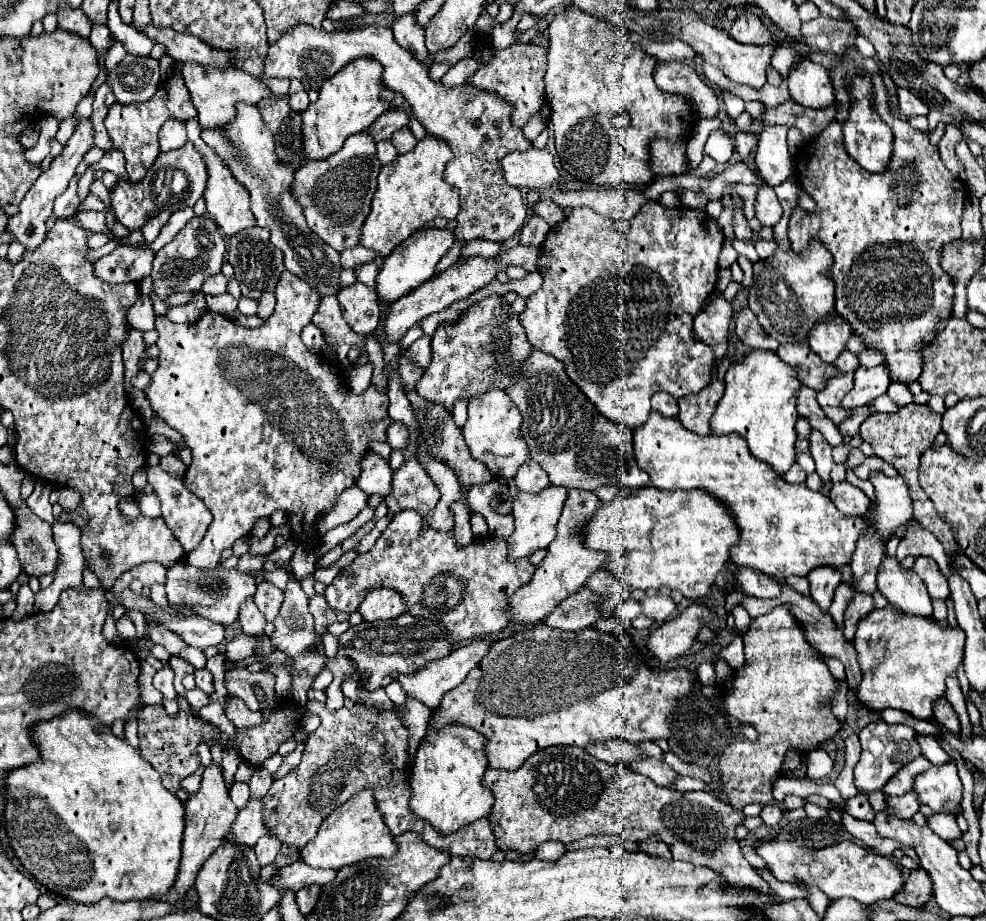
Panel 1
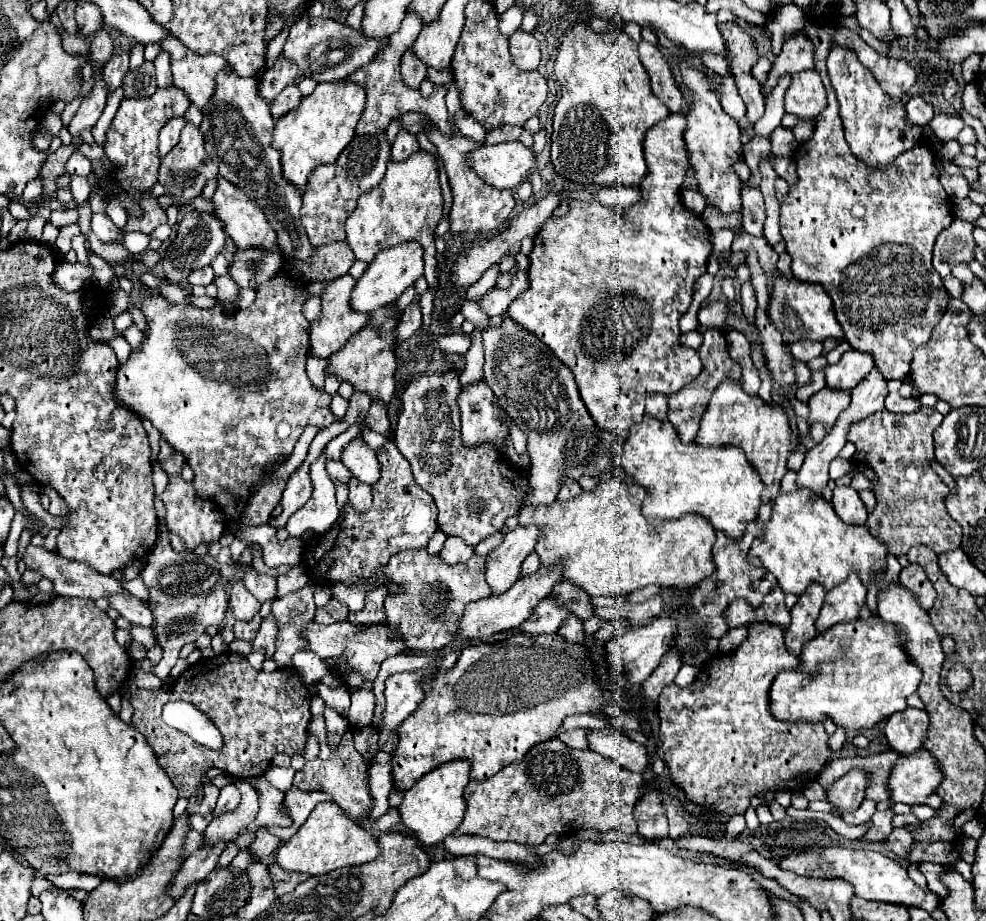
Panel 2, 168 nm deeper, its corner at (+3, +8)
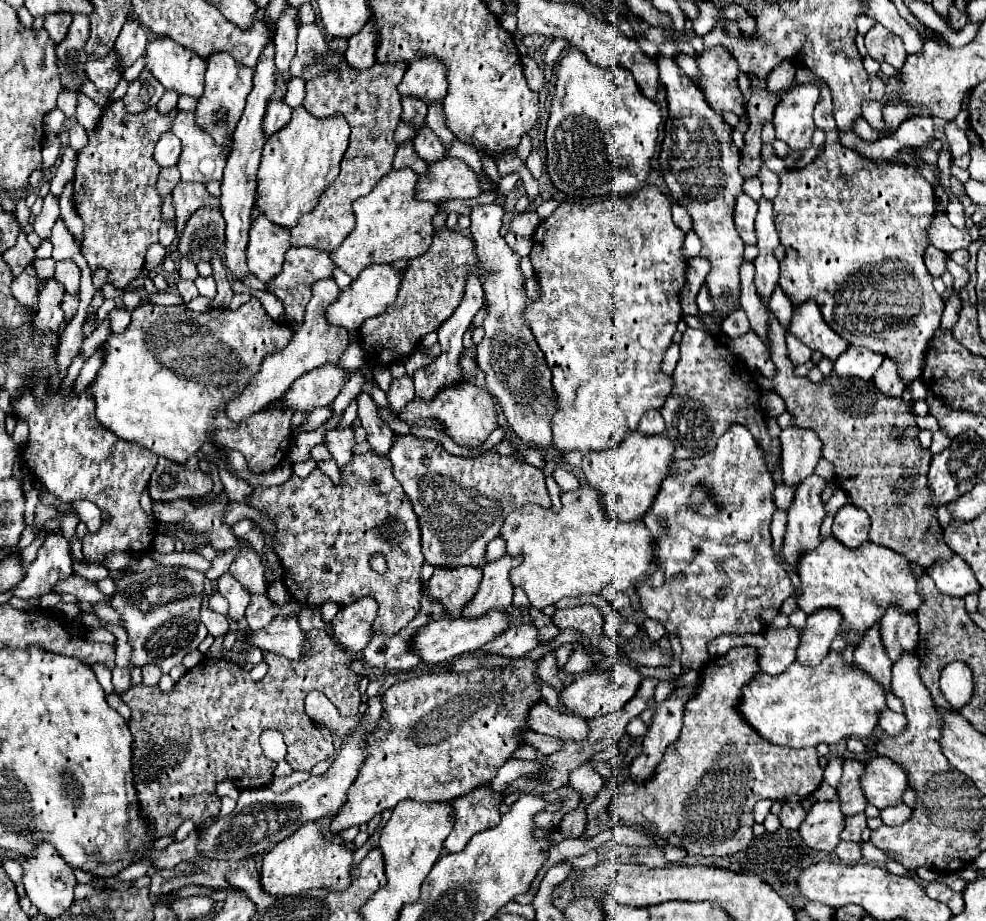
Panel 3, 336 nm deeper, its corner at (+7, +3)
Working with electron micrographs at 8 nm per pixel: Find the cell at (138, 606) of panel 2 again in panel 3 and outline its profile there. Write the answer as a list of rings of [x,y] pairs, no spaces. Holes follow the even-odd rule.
[[[71,575],[65,581],[57,583],[53,587],[53,591],[57,593],[73,593],[77,597],[77,601],[81,603],[89,603],[89,605],[97,605],[97,603],[107,603],[111,605],[111,595],[103,595],[97,587],[97,583],[87,581],[79,575]]]

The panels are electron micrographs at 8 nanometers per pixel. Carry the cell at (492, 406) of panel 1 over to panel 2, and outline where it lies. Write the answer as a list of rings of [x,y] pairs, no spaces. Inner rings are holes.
[[[473,382],[473,384],[467,384],[459,398],[457,398],[457,404],[459,404],[459,410],[461,410],[461,438],[467,446],[477,446],[481,442],[503,442],[503,438],[509,434],[507,426],[503,426],[499,420],[497,420],[497,412],[499,412],[499,406],[495,404],[495,396],[491,392],[491,388],[485,384],[485,382]]]

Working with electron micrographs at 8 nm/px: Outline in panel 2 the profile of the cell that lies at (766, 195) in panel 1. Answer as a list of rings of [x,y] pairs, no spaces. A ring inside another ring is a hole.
[[[743,186],[743,230],[751,236],[761,236],[765,222],[765,204],[759,188]]]

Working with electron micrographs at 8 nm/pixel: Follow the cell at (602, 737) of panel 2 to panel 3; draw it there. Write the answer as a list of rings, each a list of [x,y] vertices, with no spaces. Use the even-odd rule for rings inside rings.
[[[537,703],[533,713],[529,713],[529,727],[537,733],[559,737],[563,741],[583,741],[587,739],[589,723],[573,715],[561,715],[553,711],[547,703]]]

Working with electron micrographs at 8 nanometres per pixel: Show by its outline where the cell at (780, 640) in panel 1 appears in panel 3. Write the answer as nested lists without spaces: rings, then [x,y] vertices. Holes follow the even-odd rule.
[[[735,647],[723,657],[715,657],[701,669],[701,681],[693,699],[685,703],[683,729],[675,743],[665,749],[665,757],[655,771],[651,785],[637,785],[635,781],[625,781],[623,791],[609,807],[611,815],[627,821],[629,827],[645,827],[655,837],[667,839],[667,843],[681,845],[689,855],[715,855],[729,857],[745,849],[753,839],[753,805],[761,799],[773,799],[781,803],[797,803],[807,799],[823,781],[823,769],[819,767],[819,757],[815,747],[791,749],[783,745],[773,745],[763,739],[739,711],[741,689],[755,675],[759,675],[759,653],[755,647]]]

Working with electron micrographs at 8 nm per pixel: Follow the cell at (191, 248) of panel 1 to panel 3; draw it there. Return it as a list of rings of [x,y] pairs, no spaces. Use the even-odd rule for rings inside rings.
[[[203,207],[189,217],[177,249],[181,259],[189,259],[197,265],[201,261],[211,261],[211,257],[223,243],[225,243],[225,221],[219,209]]]

